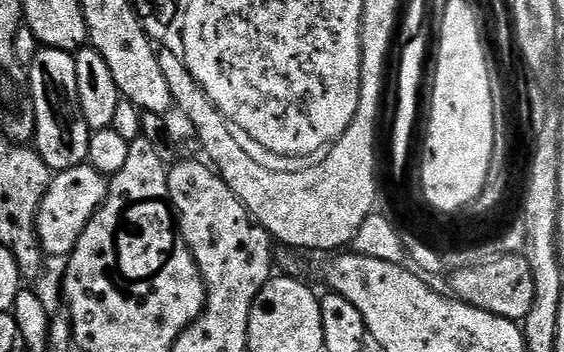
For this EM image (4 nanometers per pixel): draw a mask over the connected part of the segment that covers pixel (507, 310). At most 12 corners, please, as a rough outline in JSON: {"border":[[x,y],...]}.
{"border":[[523,253],[455,269],[459,300],[521,323],[534,304]]}

